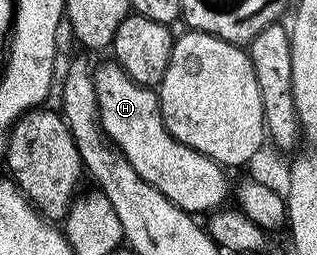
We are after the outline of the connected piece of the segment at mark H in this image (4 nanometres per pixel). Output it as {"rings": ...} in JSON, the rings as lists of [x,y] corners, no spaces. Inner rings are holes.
{"rings":[[[117,62],[102,64],[93,69],[94,82],[96,88],[96,98],[99,104],[99,122],[102,131],[105,133],[107,141],[113,144],[122,152],[124,158],[132,164],[136,174],[160,190],[161,194],[168,202],[174,203],[182,211],[191,214],[209,214],[215,208],[221,208],[227,203],[226,195],[231,195],[232,184],[226,181],[223,165],[217,164],[212,158],[192,150],[184,142],[180,142],[166,129],[166,124],[162,120],[162,107],[158,104],[158,93],[154,88],[146,88],[133,80]]]}

